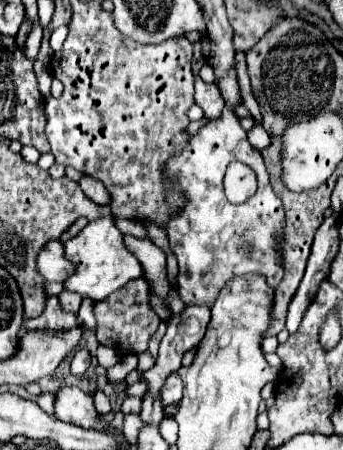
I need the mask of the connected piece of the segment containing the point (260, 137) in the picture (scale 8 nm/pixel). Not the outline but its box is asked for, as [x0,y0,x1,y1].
[249,124,271,150]

